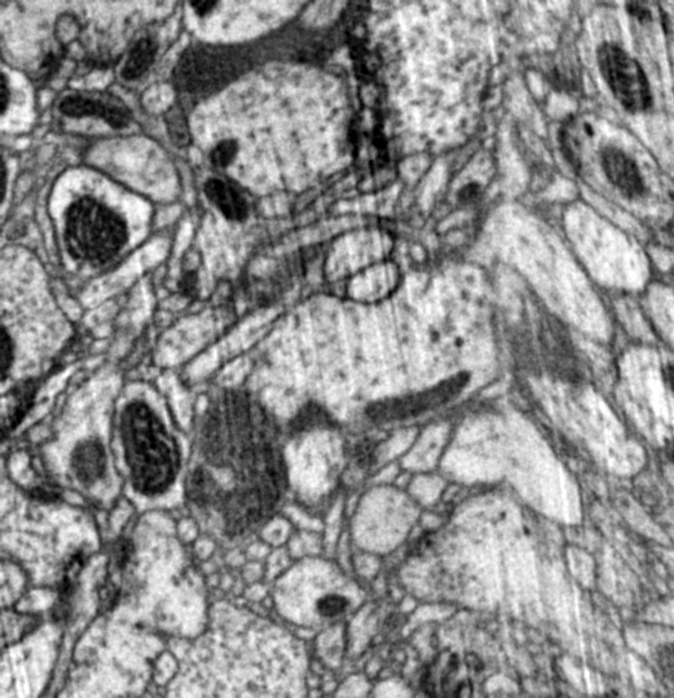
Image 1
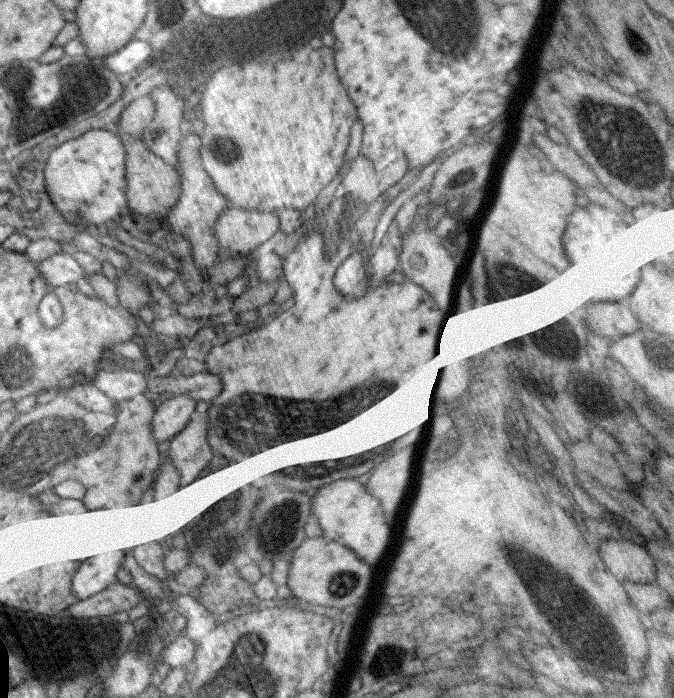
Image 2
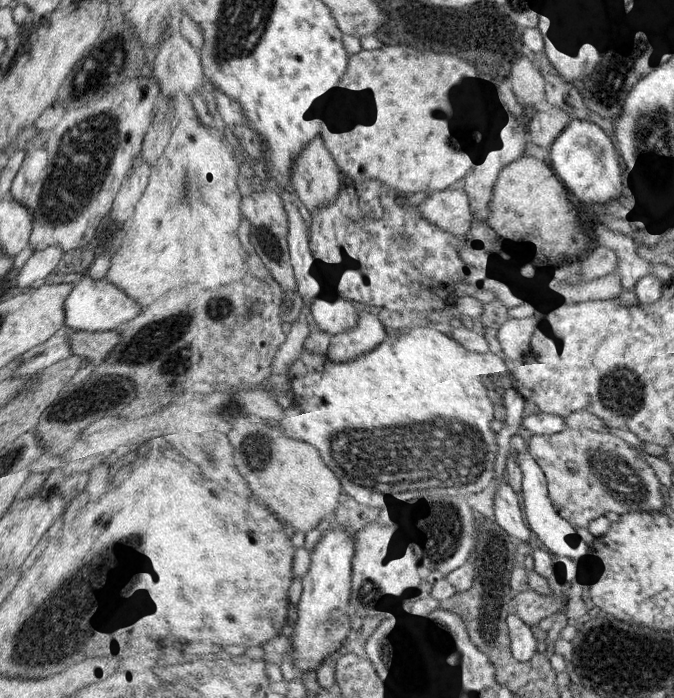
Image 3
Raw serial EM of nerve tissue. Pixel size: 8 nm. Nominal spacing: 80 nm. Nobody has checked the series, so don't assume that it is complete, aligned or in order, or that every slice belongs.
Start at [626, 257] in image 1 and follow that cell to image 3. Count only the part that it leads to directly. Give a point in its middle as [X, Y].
[95, 307]

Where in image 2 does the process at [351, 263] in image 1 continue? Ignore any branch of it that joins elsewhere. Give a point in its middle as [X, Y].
[350, 276]

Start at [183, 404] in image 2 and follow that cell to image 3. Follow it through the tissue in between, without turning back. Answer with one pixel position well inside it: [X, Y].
[556, 533]

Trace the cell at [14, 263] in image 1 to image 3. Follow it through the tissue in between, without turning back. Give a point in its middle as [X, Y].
[639, 368]

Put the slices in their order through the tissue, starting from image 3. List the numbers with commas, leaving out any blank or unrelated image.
3, 2, 1

